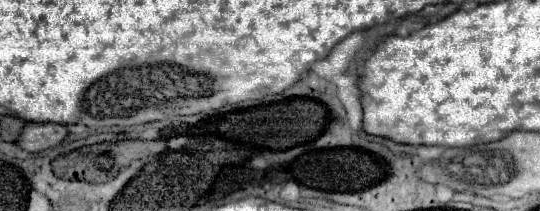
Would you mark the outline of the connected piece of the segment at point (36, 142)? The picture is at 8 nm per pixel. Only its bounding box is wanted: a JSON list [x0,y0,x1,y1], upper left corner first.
[18,122,68,152]

